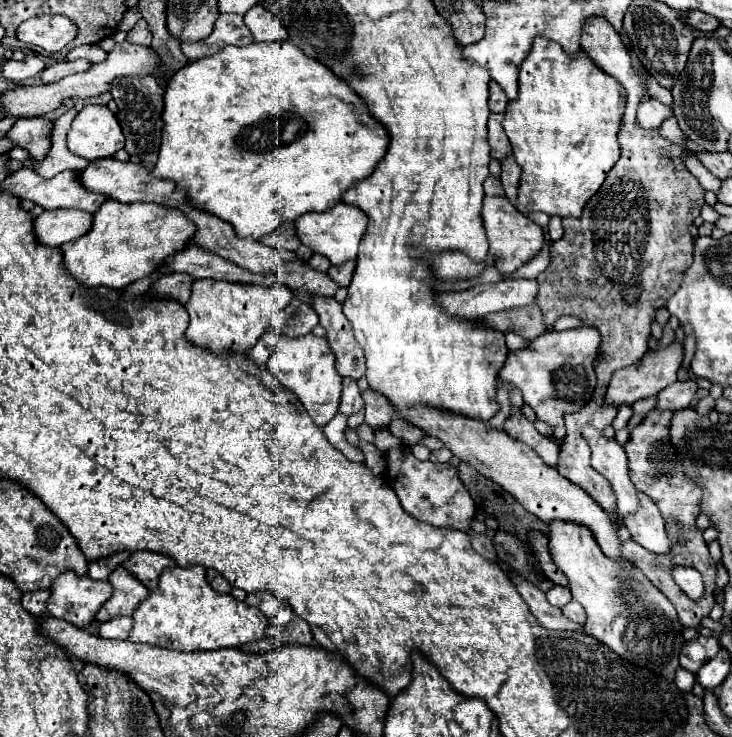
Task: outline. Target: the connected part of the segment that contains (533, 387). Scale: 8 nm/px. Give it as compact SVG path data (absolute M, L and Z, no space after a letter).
M576 327L568 331L546 331L528 347L510 351L502 369L498 371L498 383L514 385L522 391L524 403L530 405L540 421L548 425L562 425L564 413L582 409L594 393L596 375L592 359L600 345L600 333L594 327Z

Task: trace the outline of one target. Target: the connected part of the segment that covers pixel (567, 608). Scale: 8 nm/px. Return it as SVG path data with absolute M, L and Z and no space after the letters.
M576 601L566 603L566 605L562 607L562 613L575 623L584 625L586 622L586 611L584 611L584 607L580 607L580 603L576 603Z

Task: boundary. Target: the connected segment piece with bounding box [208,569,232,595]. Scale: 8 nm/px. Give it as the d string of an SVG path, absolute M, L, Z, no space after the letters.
M208 569L208 583L218 591L218 593L230 593L232 591L232 585L226 583L226 579L216 571L216 569Z

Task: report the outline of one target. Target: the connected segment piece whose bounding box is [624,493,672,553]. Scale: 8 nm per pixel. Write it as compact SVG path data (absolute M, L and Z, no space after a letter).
M640 493L640 509L634 515L624 517L624 525L628 527L632 539L644 549L652 553L668 553L672 549L664 519L648 495Z

